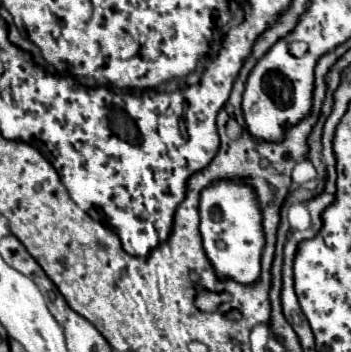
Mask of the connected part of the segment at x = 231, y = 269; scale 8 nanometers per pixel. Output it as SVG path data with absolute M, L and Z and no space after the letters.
M231 180L215 182L201 192L199 214L201 214L201 236L205 238L205 252L213 264L215 272L221 278L233 278L241 284L253 284L261 272L259 262L261 262L261 250L265 244L263 226L261 226L261 210L259 210L253 190L247 184L239 184L239 182L231 182Z

